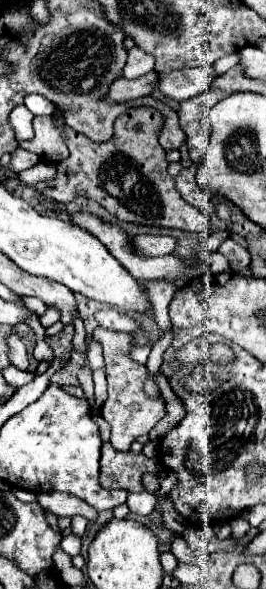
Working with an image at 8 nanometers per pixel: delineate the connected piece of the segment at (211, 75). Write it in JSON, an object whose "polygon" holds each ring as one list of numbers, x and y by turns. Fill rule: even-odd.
{"polygon":[[186,67,186,69,176,69,160,75,162,79,158,79,158,89,176,101,190,99,206,91,216,79,216,73,212,67,194,67,194,69]]}

